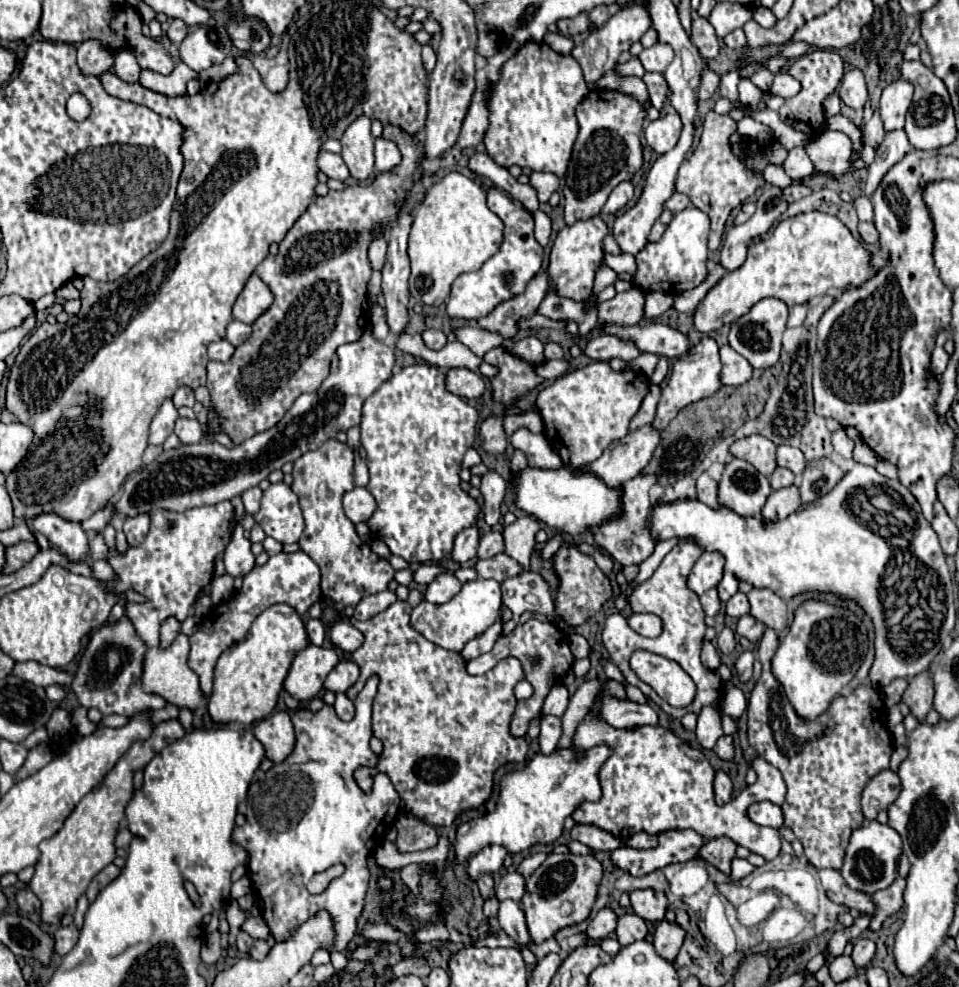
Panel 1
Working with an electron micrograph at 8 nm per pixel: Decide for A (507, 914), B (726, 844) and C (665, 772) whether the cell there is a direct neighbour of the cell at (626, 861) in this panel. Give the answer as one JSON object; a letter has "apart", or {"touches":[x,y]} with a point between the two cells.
{"A":"apart","B":{"touches":[699,849]},"C":{"touches":[682,830]}}

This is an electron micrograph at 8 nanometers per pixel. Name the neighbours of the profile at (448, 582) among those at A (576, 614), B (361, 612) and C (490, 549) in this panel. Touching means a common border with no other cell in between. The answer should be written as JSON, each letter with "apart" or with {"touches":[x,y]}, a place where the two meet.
{"A":"apart","B":"apart","C":"apart"}

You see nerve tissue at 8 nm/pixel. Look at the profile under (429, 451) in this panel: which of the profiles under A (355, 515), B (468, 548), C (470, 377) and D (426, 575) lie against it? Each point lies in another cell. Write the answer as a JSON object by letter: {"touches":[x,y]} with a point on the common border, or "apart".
{"A":{"touches":[375,502]},"B":{"touches":[457,534]},"C":{"touches":[449,391]},"D":{"touches":[428,562]}}

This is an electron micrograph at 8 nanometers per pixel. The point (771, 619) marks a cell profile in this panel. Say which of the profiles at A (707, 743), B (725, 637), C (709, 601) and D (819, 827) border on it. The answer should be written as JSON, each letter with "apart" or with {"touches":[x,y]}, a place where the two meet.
{"A":"apart","B":"apart","C":"apart","D":{"touches":[772,629]}}

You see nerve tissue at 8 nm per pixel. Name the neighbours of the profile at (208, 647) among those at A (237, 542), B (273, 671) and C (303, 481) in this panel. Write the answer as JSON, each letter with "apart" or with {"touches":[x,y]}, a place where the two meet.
{"A":{"touches":[248,572]},"B":{"touches":[247,633]},"C":{"touches":[319,570]}}

